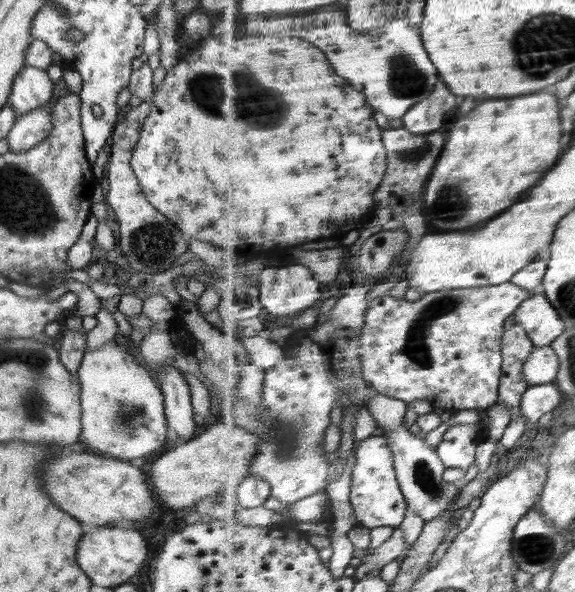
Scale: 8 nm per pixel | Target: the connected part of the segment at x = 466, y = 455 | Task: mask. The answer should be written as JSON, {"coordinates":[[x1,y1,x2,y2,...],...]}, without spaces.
{"coordinates":[[457,424,446,430,436,450,447,468,462,468,468,472,468,469,472,468,472,464,476,463,476,450,482,439,475,424]]}

